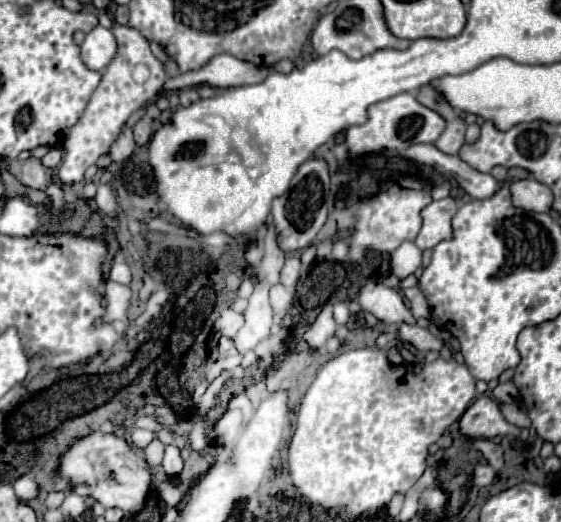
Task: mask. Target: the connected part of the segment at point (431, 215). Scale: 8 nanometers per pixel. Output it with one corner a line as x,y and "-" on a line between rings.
452,197
432,201
422,209
422,229
416,237
416,247
420,249
432,249
440,241
452,237
452,227
450,221
456,213
456,201

